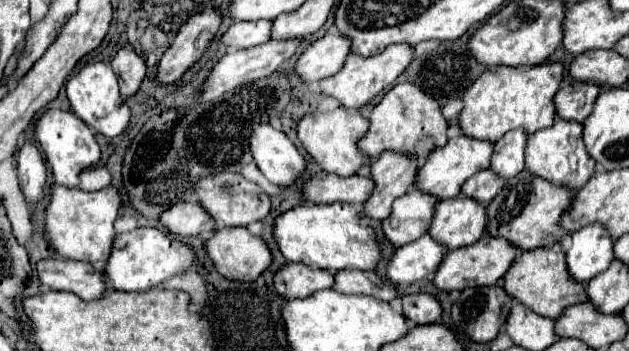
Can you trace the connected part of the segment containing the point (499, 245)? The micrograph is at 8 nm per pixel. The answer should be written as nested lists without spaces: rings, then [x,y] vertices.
[[[484,235],[478,243],[468,245],[468,247],[458,247],[446,253],[444,261],[440,263],[434,285],[442,291],[462,291],[466,287],[480,287],[480,285],[494,285],[498,283],[506,271],[510,269],[510,263],[518,255],[518,247],[512,247],[506,239],[496,239],[492,235]]]

